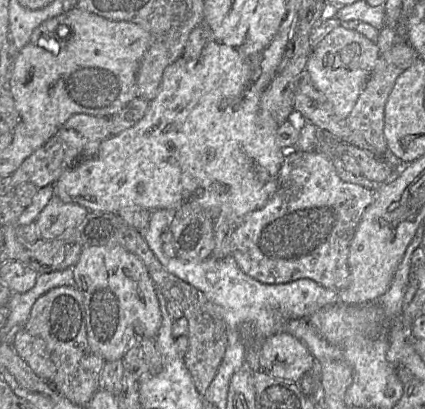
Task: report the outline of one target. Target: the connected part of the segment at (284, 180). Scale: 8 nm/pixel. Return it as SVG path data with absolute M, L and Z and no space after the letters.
M289 150L272 198L235 228L232 255L245 274L261 283L286 284L308 278L340 291L348 285L351 240L373 194L373 189L341 180L327 153Z

